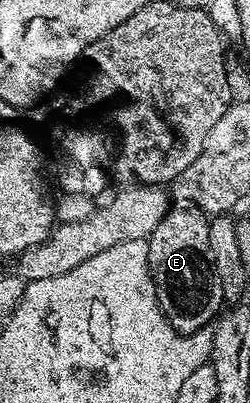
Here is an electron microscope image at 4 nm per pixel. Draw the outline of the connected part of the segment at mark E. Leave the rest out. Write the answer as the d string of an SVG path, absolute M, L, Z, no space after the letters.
M175 200L164 219L160 219L153 238L148 240L148 267L154 290L162 314L178 333L195 333L207 328L224 305L220 279L216 279L210 258L209 226L207 214L196 203Z

